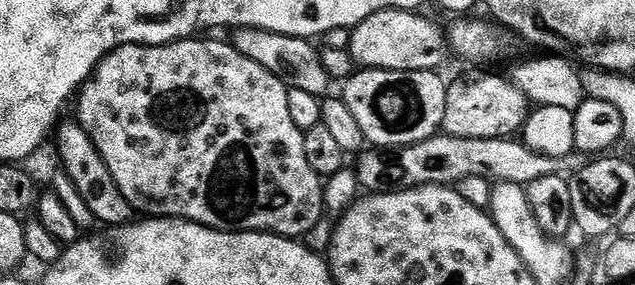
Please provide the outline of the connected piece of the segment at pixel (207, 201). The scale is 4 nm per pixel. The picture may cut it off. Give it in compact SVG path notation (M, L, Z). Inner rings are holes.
M177 39L174 43L165 42L169 41L161 41L156 45L140 41L122 42L125 43L122 47L115 48L110 55L108 52L101 62L92 68L75 99L76 122L80 123L91 137L95 149L99 149L99 157L103 157L103 165L107 165L115 185L119 185L119 193L123 193L123 197L127 197L127 201L132 203L134 208L146 207L149 210L146 212L154 216L190 219L193 223L202 223L204 227L263 231L296 240L305 237L301 235L307 234L308 231L315 230L321 214L326 214L327 211L325 188L322 176L318 175L315 169L311 169L307 153L303 150L303 127L293 120L293 107L289 104L289 91L285 88L286 80L244 56L229 41L220 43L217 39Z

